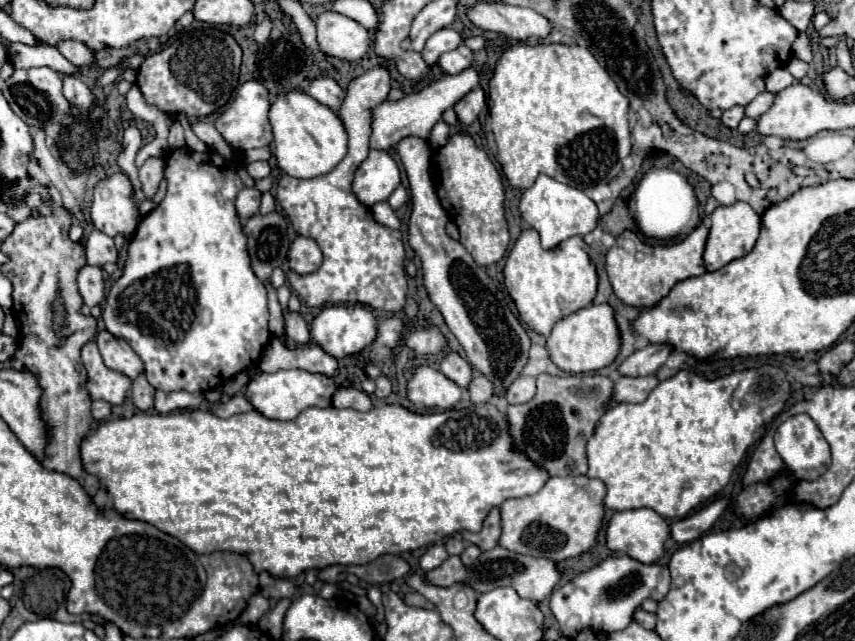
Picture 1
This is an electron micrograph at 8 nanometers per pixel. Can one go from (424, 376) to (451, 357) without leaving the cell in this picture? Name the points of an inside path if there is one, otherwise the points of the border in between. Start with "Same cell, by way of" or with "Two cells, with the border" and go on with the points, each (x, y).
Two cells, with the border (438, 368), (448, 380), (452, 380), (452, 382), (455, 382), (465, 391)

